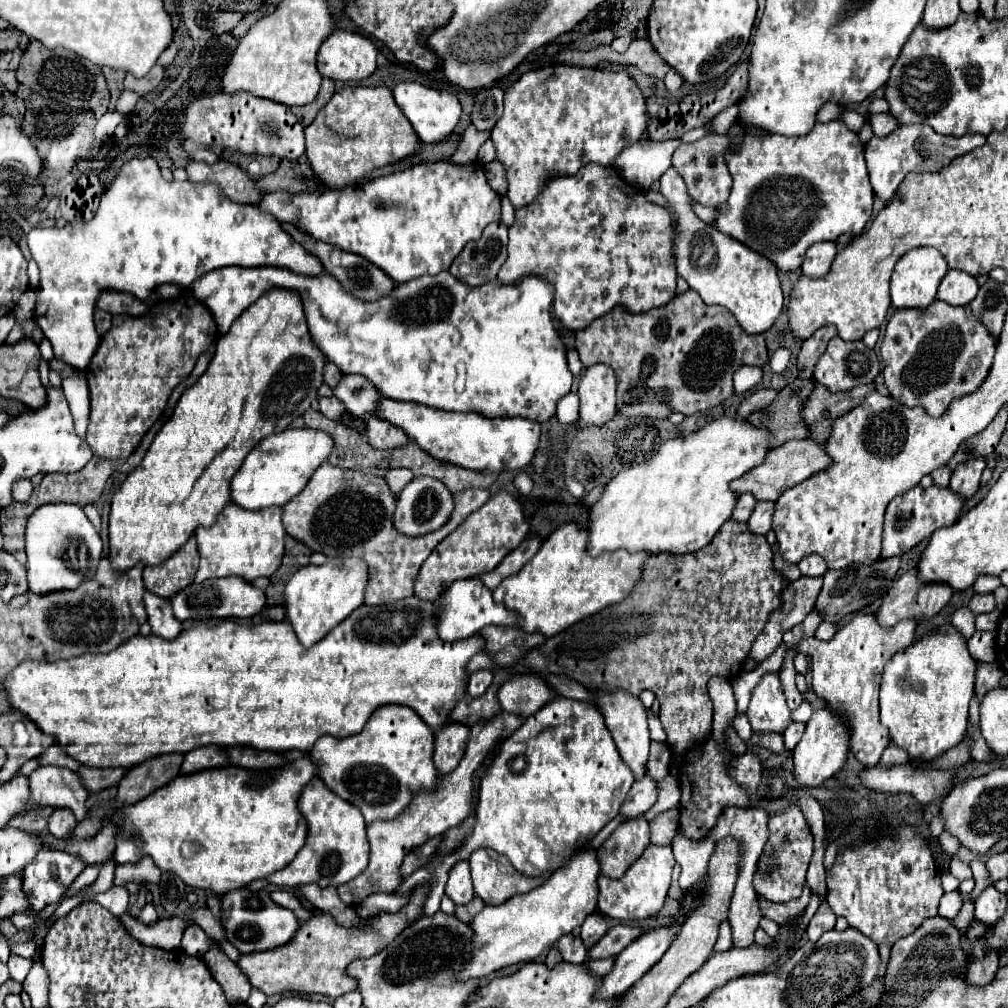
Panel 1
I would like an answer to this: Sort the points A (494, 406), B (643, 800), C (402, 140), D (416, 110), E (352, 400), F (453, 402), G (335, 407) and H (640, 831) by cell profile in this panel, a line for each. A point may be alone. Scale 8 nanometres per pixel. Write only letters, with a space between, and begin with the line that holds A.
A F
B
C
D
E
G
H

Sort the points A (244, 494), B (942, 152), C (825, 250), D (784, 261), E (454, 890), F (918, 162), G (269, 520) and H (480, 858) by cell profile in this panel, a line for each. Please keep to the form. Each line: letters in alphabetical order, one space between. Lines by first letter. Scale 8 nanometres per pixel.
A
B F
C
D
E
G
H

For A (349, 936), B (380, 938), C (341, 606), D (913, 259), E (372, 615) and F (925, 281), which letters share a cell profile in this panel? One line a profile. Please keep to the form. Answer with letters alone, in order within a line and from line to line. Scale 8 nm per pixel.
A B
C
D F
E

